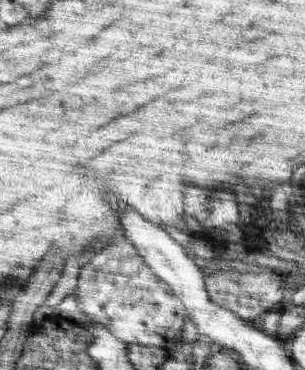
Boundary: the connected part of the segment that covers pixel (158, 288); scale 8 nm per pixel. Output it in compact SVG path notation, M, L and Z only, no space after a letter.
M123 234L111 236L106 245L80 269L75 298L81 304L81 311L85 312L91 320L109 328L109 332L124 343L136 342L143 346L160 346L171 350L173 346L182 342L182 326L187 315L184 302L181 302L168 283L149 268L136 246Z

